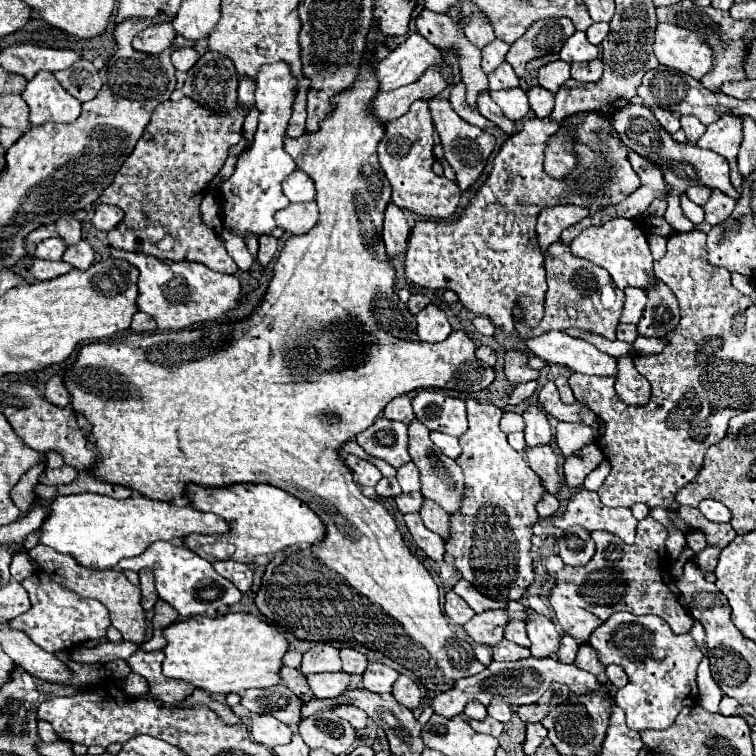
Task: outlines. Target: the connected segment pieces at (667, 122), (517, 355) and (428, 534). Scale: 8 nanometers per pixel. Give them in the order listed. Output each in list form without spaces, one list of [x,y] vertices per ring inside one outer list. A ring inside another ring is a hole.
[[[656,109],[654,115],[656,115],[656,119],[660,121],[660,125],[662,125],[670,135],[674,135],[674,133],[680,129],[680,121],[678,121],[678,117],[672,115],[670,111],[666,111],[666,109]]]
[[[506,351],[504,357],[504,375],[508,377],[510,383],[524,383],[524,381],[534,381],[540,377],[540,371],[530,369],[528,365],[528,353],[522,351]]]
[[[418,513],[404,515],[404,521],[406,521],[406,525],[408,525],[408,529],[410,529],[416,545],[426,553],[426,557],[430,557],[434,561],[442,561],[444,553],[446,553],[444,551],[444,539],[438,537],[438,535],[434,535],[430,529],[426,529]]]

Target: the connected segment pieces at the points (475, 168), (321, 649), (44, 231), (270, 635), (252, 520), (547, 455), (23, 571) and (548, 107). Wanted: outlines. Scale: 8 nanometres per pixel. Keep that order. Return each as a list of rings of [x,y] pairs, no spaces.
[[[434,97],[428,103],[430,103],[430,113],[432,113],[432,119],[434,119],[434,127],[440,133],[440,143],[444,147],[444,159],[456,171],[456,183],[458,183],[458,187],[462,191],[468,191],[480,179],[480,175],[482,175],[482,171],[484,171],[484,167],[488,163],[488,157],[490,157],[490,153],[496,147],[496,141],[494,141],[494,137],[488,131],[482,131],[482,129],[478,129],[478,127],[462,121],[454,113],[454,109],[450,107],[450,103],[446,99]]]
[[[320,643],[304,653],[300,669],[304,675],[324,673],[324,671],[340,671],[342,669],[340,649],[330,643]]]
[[[40,226],[28,235],[28,237],[25,239],[25,244],[38,244],[42,240],[51,237],[59,237],[59,235],[50,227]]]
[[[228,613],[220,617],[192,617],[188,621],[176,621],[174,625],[164,629],[164,637],[168,641],[164,653],[166,659],[162,663],[162,671],[166,677],[188,681],[196,687],[202,687],[210,691],[212,695],[228,695],[228,693],[244,693],[246,689],[266,689],[272,685],[278,685],[280,669],[282,669],[282,657],[288,651],[288,639],[286,635],[274,627],[272,623],[258,619],[248,613]]]
[[[188,485],[186,493],[192,507],[200,511],[214,511],[230,523],[230,531],[222,535],[188,535],[186,547],[208,559],[210,563],[220,559],[232,559],[240,563],[252,563],[258,555],[278,553],[298,543],[318,543],[326,537],[322,519],[310,511],[298,497],[274,487],[274,485],[230,485],[220,489],[206,489],[200,485]]]
[[[536,447],[526,449],[528,463],[532,471],[538,475],[542,485],[550,495],[556,495],[560,491],[560,473],[558,473],[558,457],[552,451],[552,447]]]
[[[14,551],[14,559],[12,559],[12,565],[10,565],[10,573],[12,573],[12,579],[16,579],[18,583],[32,575],[32,565],[30,565],[26,553]]]
[[[544,87],[528,89],[528,99],[530,99],[530,107],[538,119],[548,117],[550,111],[554,109],[554,95],[550,91],[546,91]]]

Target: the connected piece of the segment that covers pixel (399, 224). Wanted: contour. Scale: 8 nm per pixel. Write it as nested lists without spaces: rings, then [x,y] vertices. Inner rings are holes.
[[[388,203],[386,217],[384,217],[384,231],[382,231],[382,239],[386,243],[388,257],[394,257],[394,255],[406,251],[408,235],[410,235],[410,227],[406,223],[404,211],[400,207],[396,207],[394,203]]]

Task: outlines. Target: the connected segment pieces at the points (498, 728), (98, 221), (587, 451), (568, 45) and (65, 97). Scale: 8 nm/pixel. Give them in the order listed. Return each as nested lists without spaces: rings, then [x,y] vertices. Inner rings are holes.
[[[486,717],[484,721],[476,721],[476,719],[466,719],[466,721],[470,723],[470,727],[472,727],[474,731],[478,731],[478,733],[488,733],[488,735],[494,735],[494,737],[500,737],[500,733],[502,733],[502,729],[504,729],[502,723],[498,723],[496,719],[490,719],[490,717]]]
[[[100,203],[100,205],[96,207],[94,217],[90,219],[90,223],[92,223],[98,231],[110,231],[110,229],[114,229],[122,219],[124,219],[124,213],[122,213],[118,207]]]
[[[590,443],[582,449],[578,449],[574,455],[570,455],[564,463],[564,477],[566,485],[570,487],[580,487],[584,483],[584,477],[598,467],[598,463],[604,459],[602,451],[598,449],[596,443]]]
[[[576,31],[570,39],[566,39],[562,51],[560,51],[560,59],[568,61],[568,63],[576,63],[576,61],[592,61],[600,55],[598,47],[594,47],[592,43],[586,43],[586,33]]]
[[[40,71],[28,81],[22,99],[30,107],[30,123],[72,123],[82,113],[82,103],[64,91],[50,71]]]

